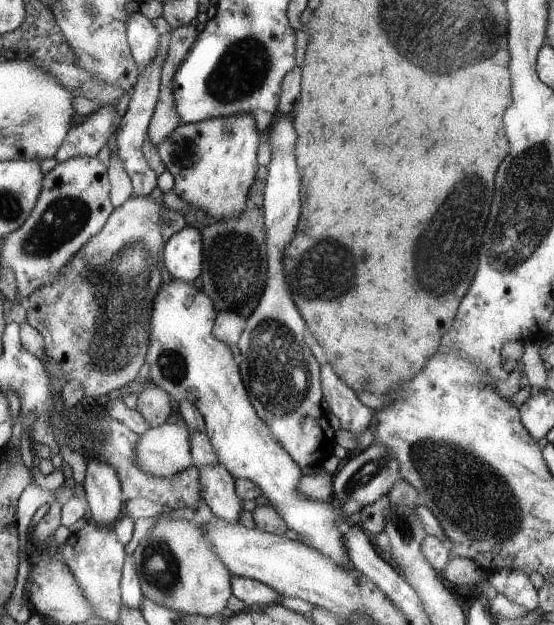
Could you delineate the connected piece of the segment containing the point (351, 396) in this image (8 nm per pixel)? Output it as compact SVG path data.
M329 362L323 365L321 376L328 409L339 419L341 429L363 435L371 425L374 410L357 398L357 393L347 383L343 383Z

